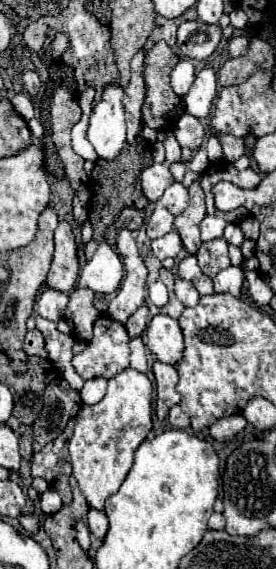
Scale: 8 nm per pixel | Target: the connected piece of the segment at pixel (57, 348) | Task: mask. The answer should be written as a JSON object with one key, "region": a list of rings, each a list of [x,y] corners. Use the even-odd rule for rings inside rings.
{"region":[[[35,316],[35,322],[37,322],[37,328],[50,339],[45,341],[45,348],[48,352],[48,360],[51,360],[59,372],[63,374],[63,378],[69,382],[69,386],[73,390],[81,390],[83,388],[83,378],[75,372],[72,364],[72,348],[73,348],[73,336],[71,334],[61,334],[57,330],[55,322],[51,320],[45,320],[41,316]]]}

